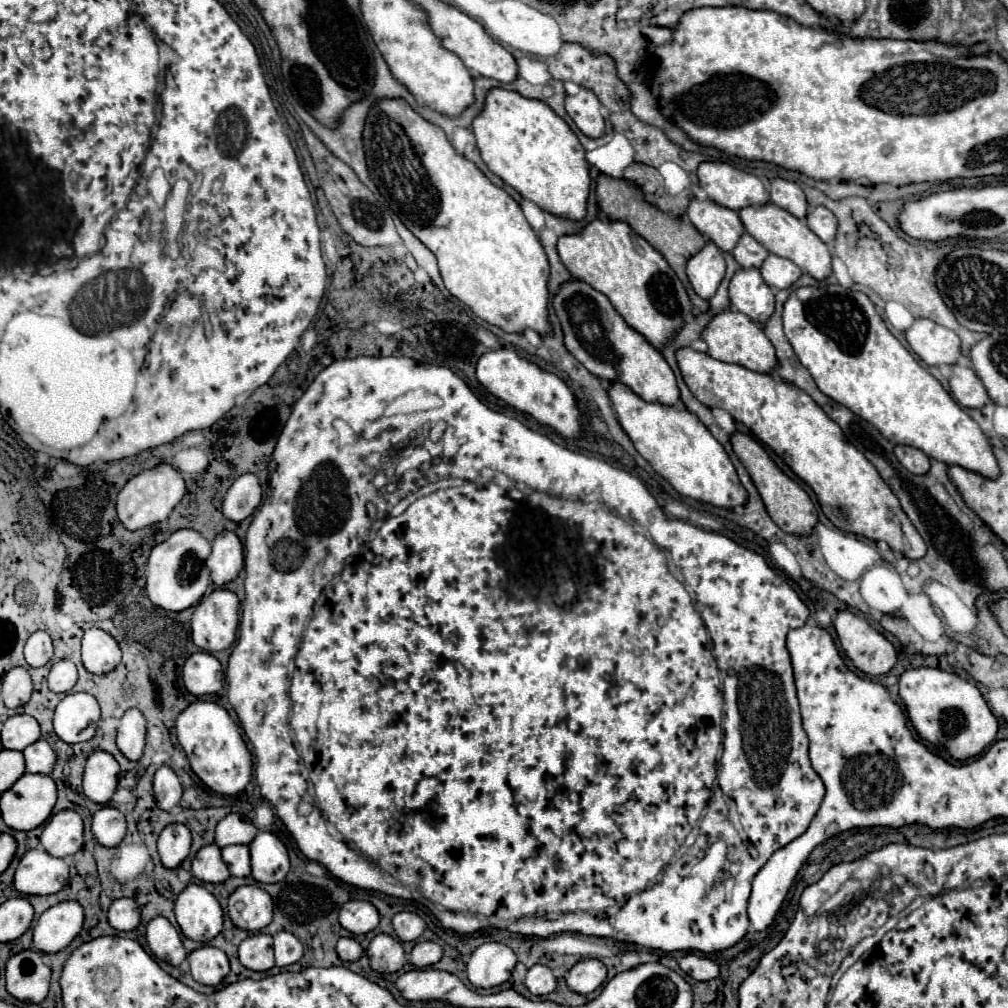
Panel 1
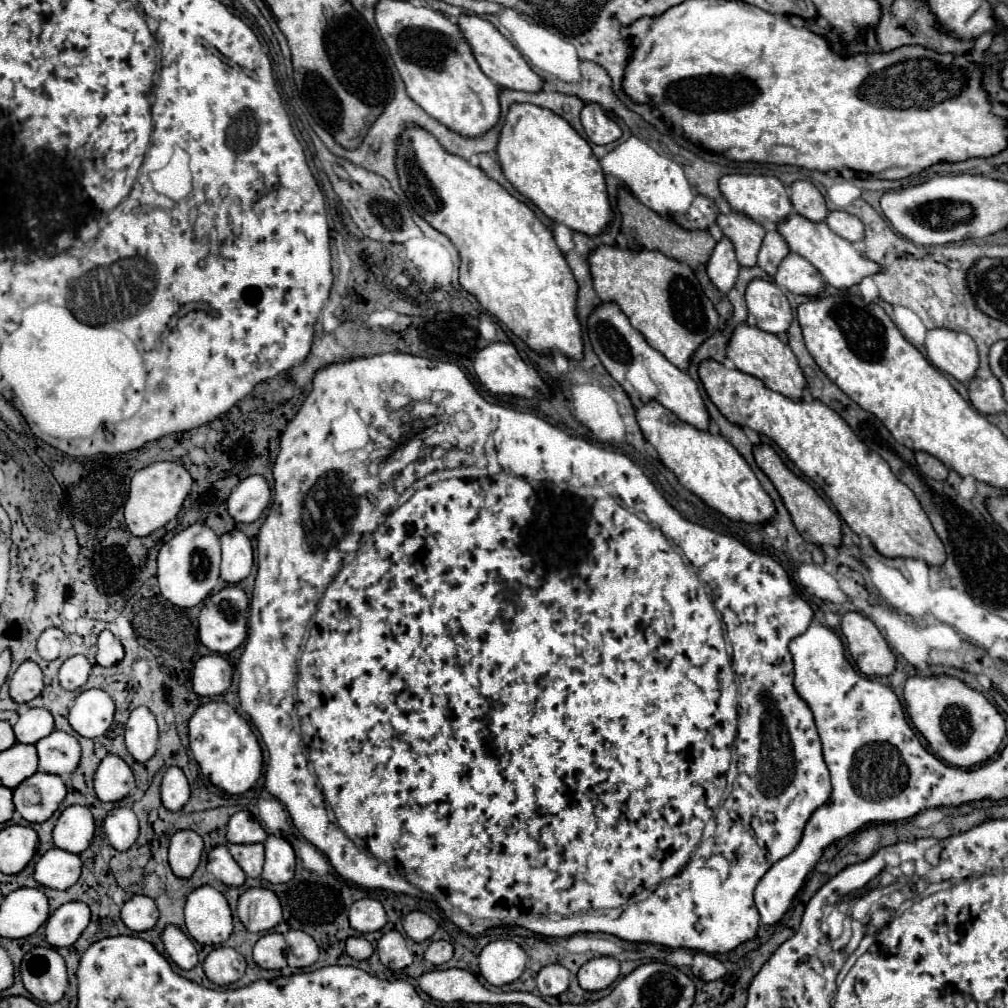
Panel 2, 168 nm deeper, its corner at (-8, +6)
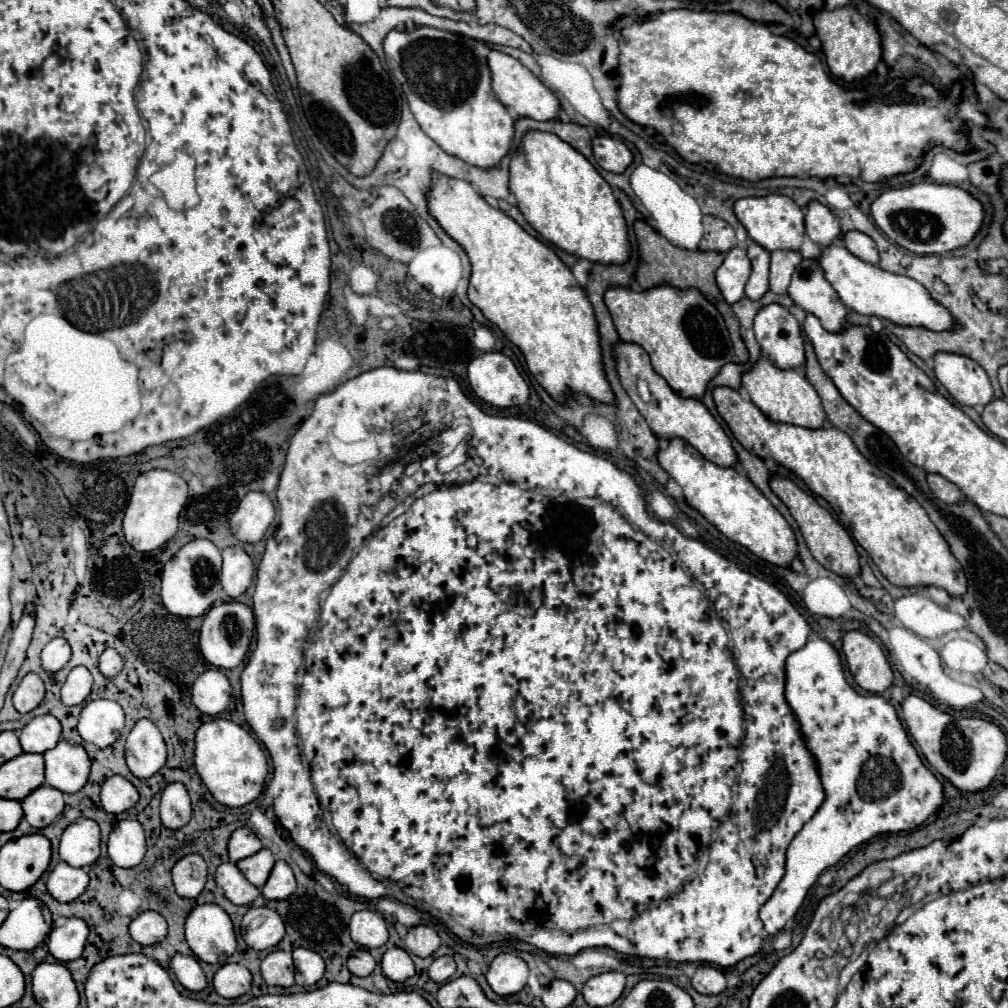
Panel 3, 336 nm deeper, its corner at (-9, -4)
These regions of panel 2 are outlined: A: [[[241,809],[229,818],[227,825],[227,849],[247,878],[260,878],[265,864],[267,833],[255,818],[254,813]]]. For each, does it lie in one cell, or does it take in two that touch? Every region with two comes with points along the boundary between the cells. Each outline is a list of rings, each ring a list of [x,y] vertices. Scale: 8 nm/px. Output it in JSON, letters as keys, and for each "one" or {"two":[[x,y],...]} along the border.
{"A":{"two":[[228,843],[246,843],[263,843]]}}

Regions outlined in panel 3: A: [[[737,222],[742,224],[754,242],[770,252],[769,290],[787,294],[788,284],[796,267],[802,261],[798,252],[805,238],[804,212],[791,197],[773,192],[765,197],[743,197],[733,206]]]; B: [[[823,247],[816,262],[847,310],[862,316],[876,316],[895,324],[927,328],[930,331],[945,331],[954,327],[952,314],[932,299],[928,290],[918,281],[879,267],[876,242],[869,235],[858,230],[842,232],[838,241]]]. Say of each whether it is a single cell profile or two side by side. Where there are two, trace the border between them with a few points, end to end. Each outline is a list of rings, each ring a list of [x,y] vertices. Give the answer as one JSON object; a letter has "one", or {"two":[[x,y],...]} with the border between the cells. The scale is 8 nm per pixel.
{"A":{"two":[[797,251],[777,248],[770,252]]},"B":{"two":[[839,239],[853,254],[878,265]]}}

